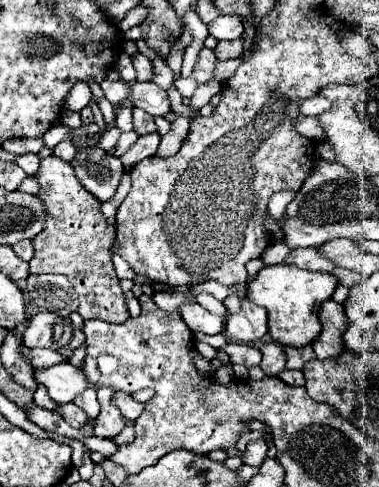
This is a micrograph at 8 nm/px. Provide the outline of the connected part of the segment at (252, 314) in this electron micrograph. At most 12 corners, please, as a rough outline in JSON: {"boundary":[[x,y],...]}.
{"boundary":[[242,298],[226,316],[226,336],[256,342],[268,334],[266,308]]}

